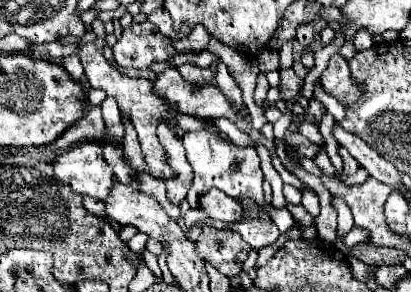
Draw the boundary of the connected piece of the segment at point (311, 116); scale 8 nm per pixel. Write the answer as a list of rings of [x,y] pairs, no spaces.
[[[312,98],[312,100],[310,100],[310,104],[308,104],[308,108],[304,110],[304,114],[302,114],[302,116],[294,116],[294,122],[290,124],[290,132],[298,132],[298,126],[300,126],[300,122],[320,122],[323,113],[324,110],[323,106],[321,106],[321,103]]]

